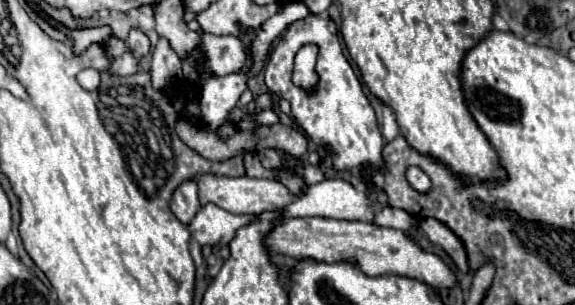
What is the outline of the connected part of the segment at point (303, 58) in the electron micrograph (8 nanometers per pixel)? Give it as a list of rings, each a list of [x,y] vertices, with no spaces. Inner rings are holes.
[[[308,43],[300,47],[300,51],[294,57],[294,73],[292,73],[292,83],[304,91],[314,91],[318,83],[316,75],[316,59],[318,59],[318,47]]]

